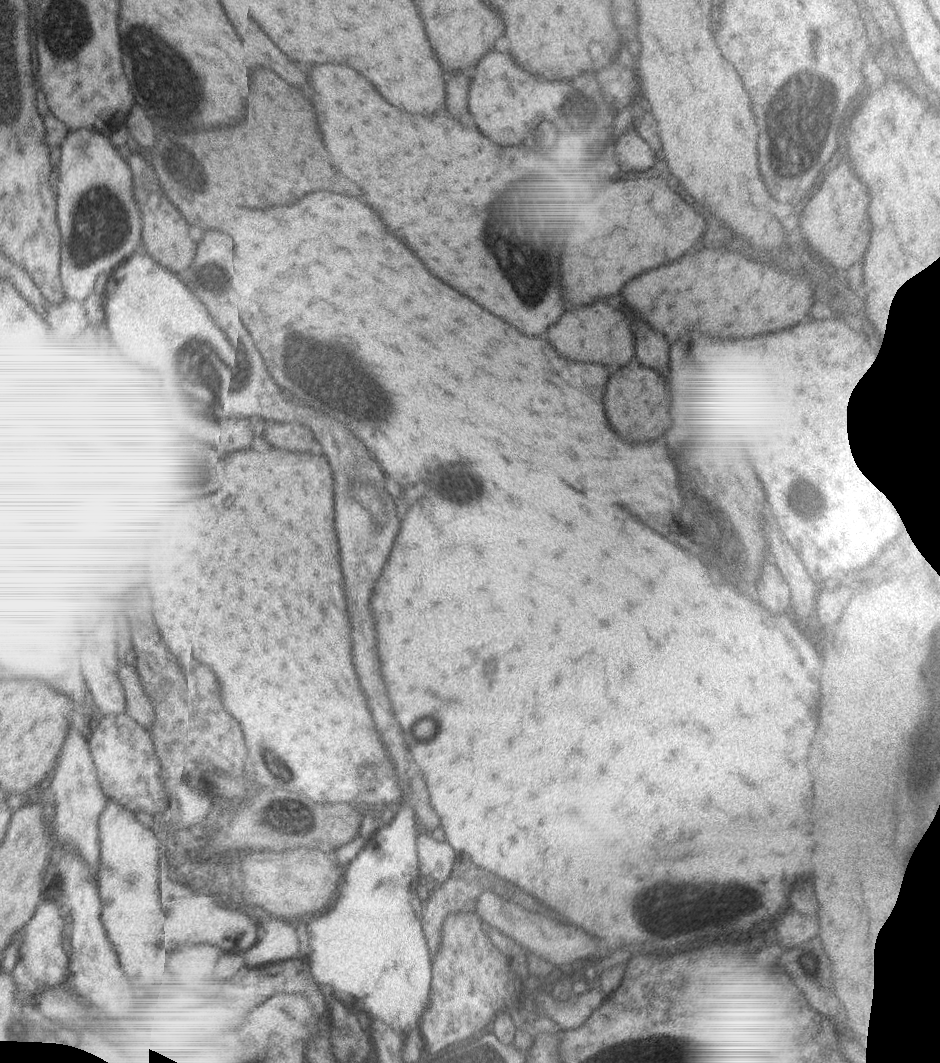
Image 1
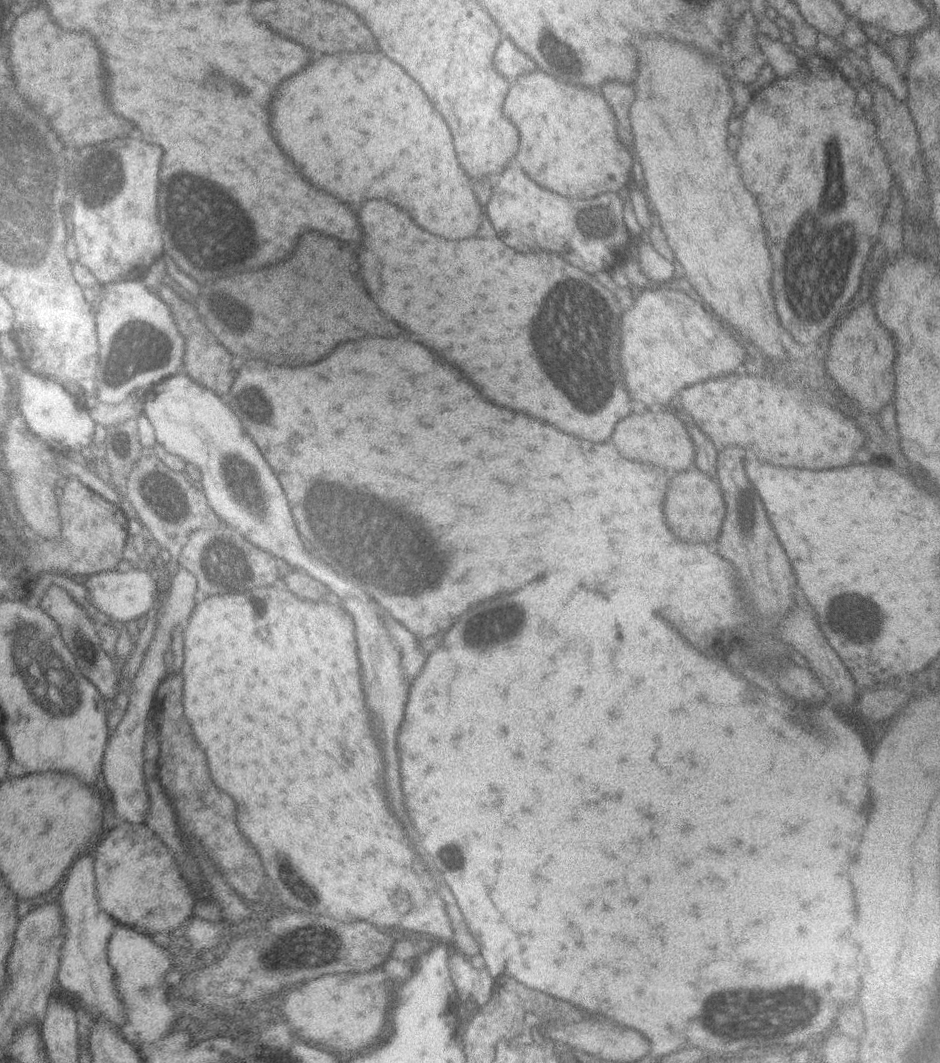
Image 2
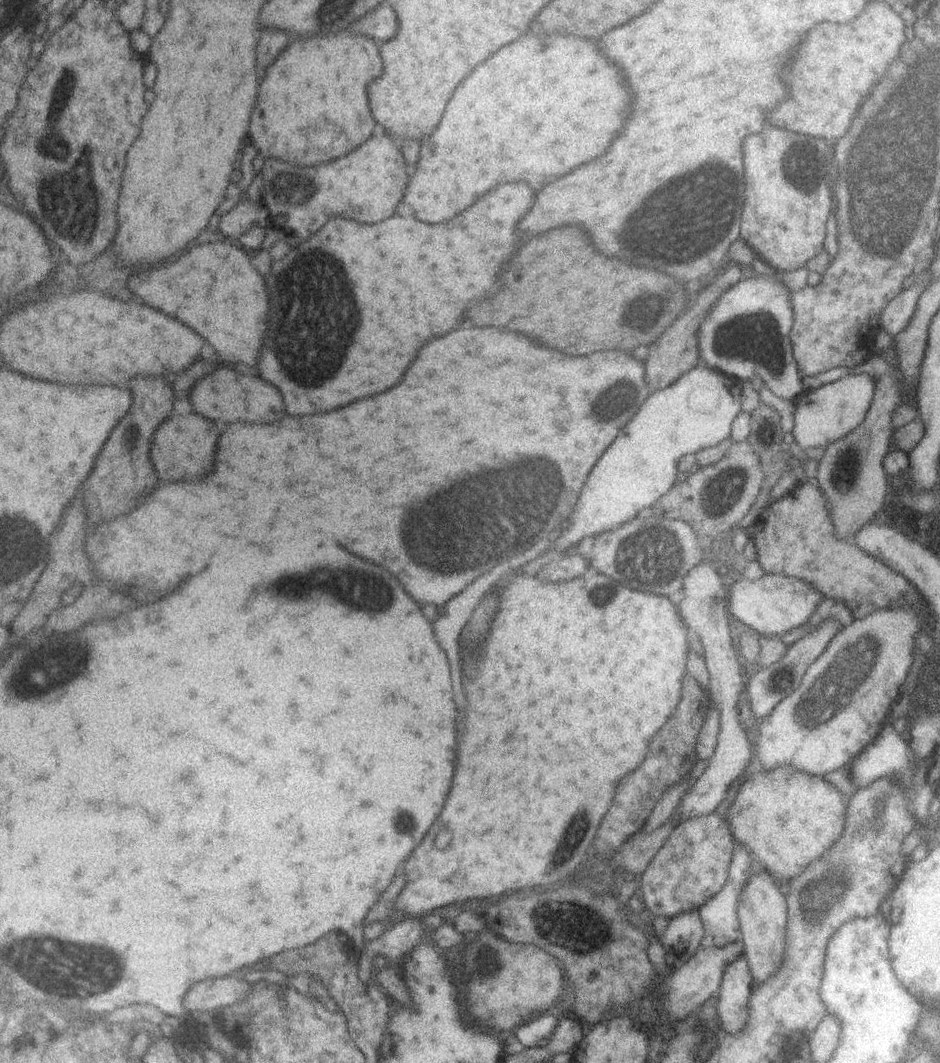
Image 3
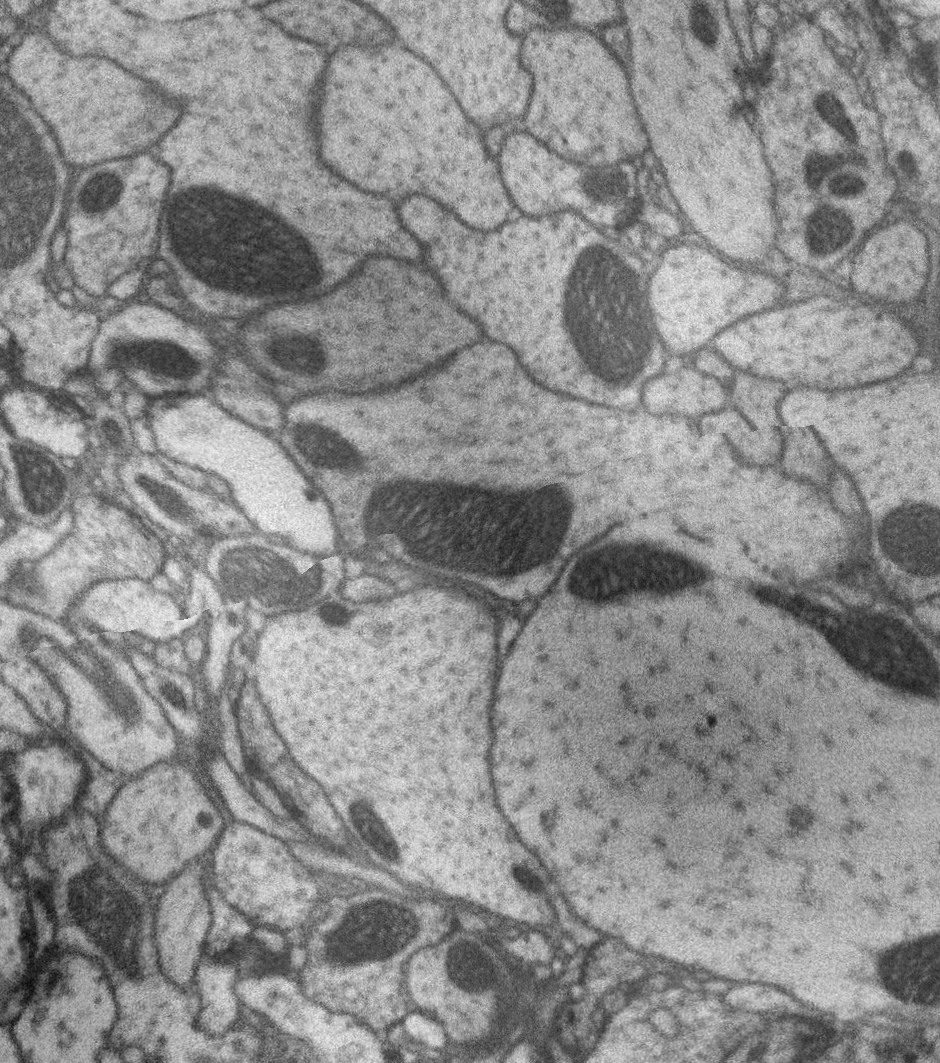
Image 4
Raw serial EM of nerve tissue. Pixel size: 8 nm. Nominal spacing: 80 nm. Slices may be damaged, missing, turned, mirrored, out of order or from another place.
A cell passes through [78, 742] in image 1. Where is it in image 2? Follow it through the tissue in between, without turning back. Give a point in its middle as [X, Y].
[84, 971]

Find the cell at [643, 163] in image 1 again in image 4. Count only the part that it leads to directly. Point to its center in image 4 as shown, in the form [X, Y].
[655, 217]

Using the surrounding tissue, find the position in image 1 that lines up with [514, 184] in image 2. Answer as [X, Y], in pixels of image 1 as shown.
[498, 64]

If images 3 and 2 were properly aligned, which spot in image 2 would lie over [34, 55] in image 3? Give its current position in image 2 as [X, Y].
[865, 108]

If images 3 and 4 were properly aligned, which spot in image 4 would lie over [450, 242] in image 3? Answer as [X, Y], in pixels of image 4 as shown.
[470, 253]

